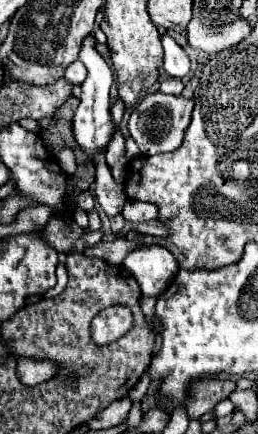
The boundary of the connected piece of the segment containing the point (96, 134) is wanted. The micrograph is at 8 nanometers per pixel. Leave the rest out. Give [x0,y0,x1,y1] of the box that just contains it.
[73,36,115,162]

